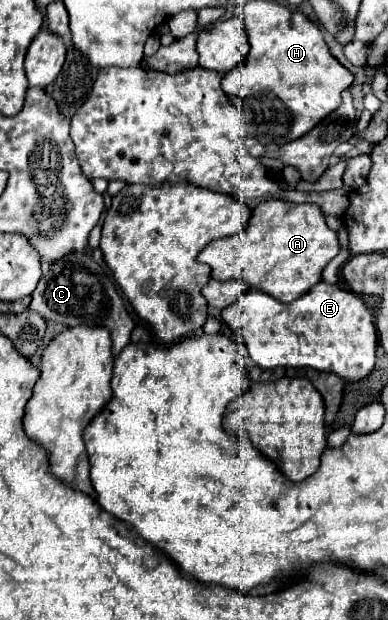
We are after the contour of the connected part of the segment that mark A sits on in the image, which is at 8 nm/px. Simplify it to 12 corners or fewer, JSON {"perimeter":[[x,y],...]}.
{"perimeter":[[269,199],[199,261],[291,303],[339,249],[317,205]]}

